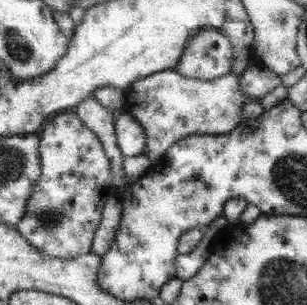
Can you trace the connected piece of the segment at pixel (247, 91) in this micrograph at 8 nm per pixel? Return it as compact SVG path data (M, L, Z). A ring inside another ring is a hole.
M261 65L249 66L238 83L248 100L260 101L267 93L282 85L282 78Z

